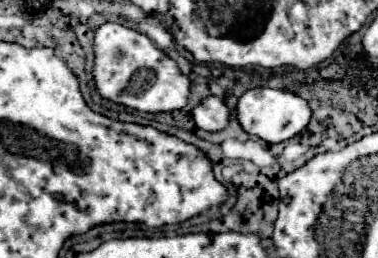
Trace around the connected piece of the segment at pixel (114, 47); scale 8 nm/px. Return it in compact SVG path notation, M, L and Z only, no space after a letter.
M105 23L97 29L93 47L95 47L93 77L99 95L147 113L175 111L187 105L191 87L189 77L183 75L177 61L173 61L167 53L157 49L147 35L123 27L119 23Z

